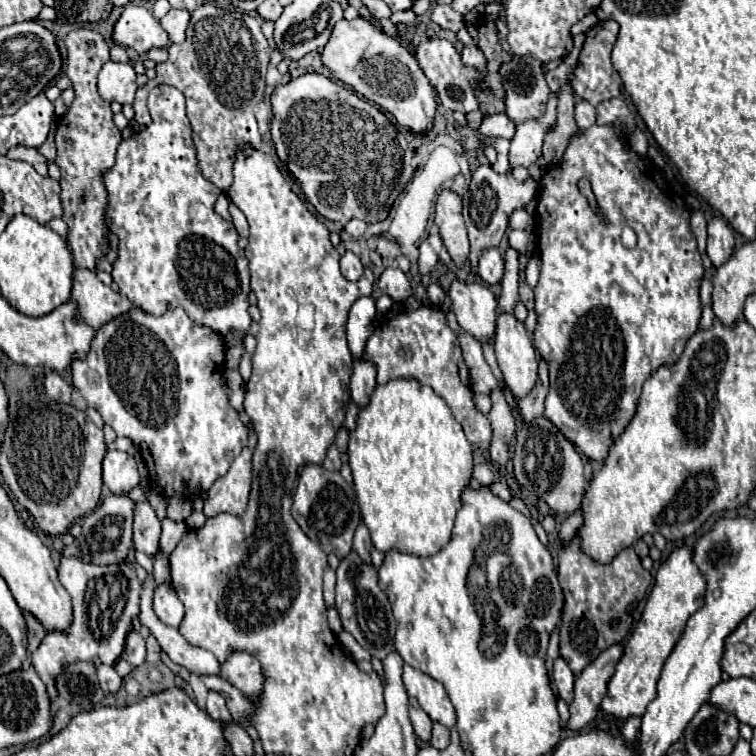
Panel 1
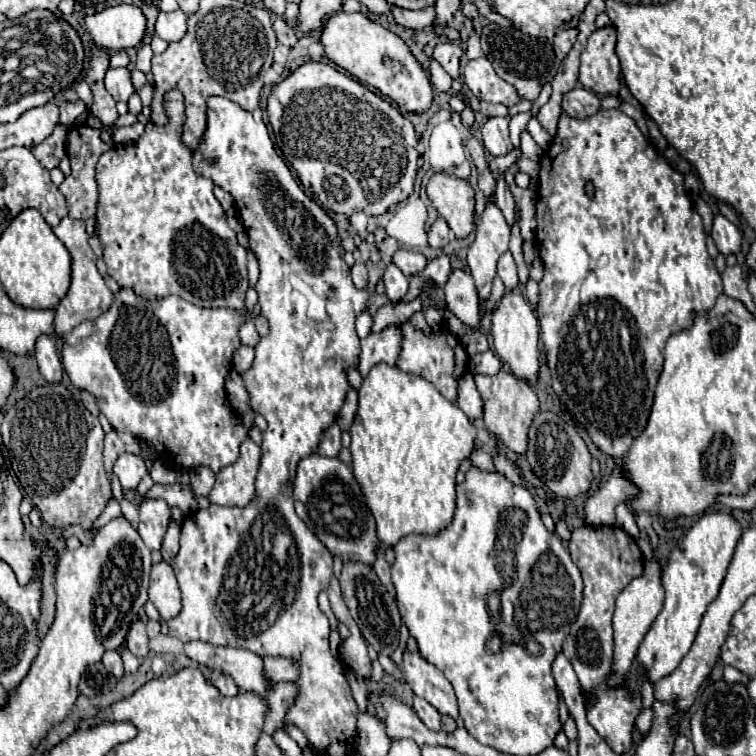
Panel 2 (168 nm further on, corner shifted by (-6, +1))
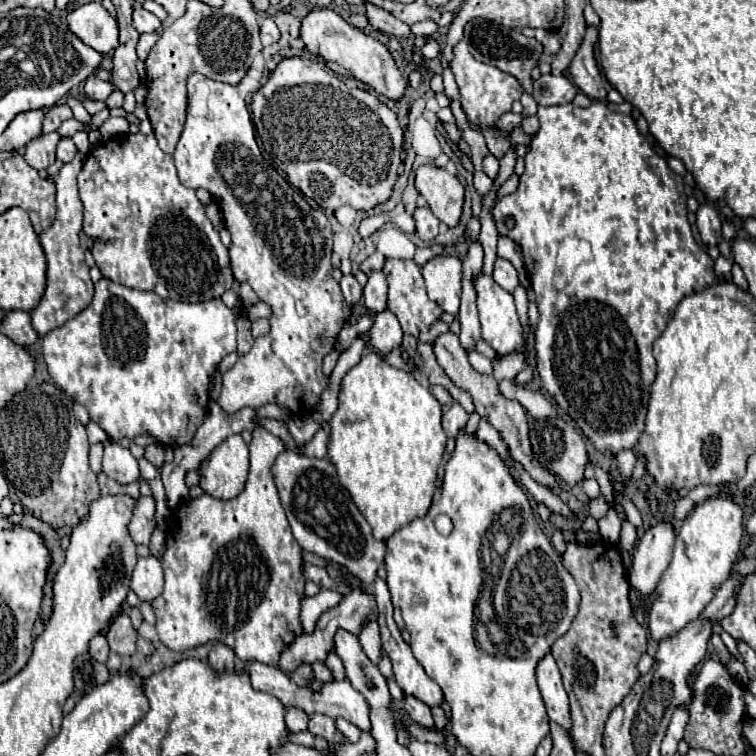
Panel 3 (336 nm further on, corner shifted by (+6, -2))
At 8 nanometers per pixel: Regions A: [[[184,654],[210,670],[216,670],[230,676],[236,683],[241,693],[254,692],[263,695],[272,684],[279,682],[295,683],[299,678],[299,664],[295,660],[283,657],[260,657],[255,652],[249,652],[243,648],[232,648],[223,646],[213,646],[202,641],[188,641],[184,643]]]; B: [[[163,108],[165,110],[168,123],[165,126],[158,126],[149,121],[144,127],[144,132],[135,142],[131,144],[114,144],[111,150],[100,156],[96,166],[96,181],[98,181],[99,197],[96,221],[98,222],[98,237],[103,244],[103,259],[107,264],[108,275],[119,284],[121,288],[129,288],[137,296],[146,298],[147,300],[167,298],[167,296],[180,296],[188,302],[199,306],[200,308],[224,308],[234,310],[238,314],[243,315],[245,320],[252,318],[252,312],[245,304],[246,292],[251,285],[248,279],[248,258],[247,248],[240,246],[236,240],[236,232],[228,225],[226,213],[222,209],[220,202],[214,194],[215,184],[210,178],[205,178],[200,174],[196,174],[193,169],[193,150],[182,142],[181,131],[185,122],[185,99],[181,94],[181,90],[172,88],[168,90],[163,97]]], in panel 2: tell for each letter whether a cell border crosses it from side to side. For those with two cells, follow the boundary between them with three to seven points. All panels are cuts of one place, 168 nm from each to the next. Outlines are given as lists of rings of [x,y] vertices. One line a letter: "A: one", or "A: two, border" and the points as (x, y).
A: two, border (263, 657), (262, 673), (272, 683)
B: one

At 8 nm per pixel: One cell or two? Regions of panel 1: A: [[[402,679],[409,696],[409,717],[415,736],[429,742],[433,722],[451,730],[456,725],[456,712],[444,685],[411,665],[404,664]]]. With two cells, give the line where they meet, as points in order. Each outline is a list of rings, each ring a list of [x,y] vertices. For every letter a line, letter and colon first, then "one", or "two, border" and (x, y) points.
A: two, border (409, 698), (411, 696), (415, 698), (432, 722)

